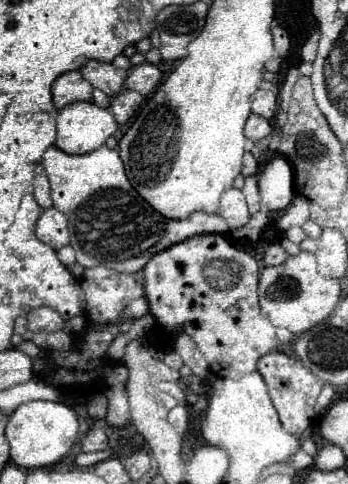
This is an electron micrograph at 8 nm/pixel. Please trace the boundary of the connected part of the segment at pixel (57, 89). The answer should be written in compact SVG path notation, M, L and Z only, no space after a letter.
M67 72L61 78L57 78L53 86L53 98L59 110L77 100L93 102L93 86L81 76L81 72Z

